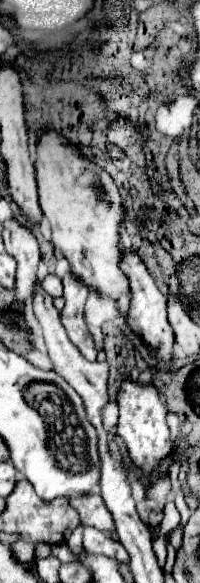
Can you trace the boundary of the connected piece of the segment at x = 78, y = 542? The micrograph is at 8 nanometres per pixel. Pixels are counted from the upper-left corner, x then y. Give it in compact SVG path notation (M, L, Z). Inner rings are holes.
M78 526L78 528L70 534L70 538L66 540L66 544L70 546L70 550L72 550L74 554L80 554L80 552L82 552L82 526Z

